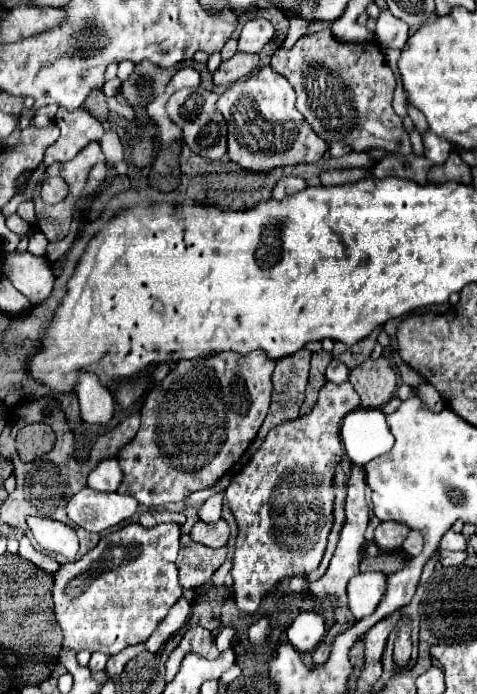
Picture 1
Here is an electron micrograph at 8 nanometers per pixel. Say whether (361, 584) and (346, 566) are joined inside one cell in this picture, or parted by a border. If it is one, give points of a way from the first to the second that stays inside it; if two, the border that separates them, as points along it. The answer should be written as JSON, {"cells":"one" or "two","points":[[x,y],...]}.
{"cells":"two","points":[[356,620],[348,605],[347,586],[349,580],[353,576],[356,576],[360,573]]}

